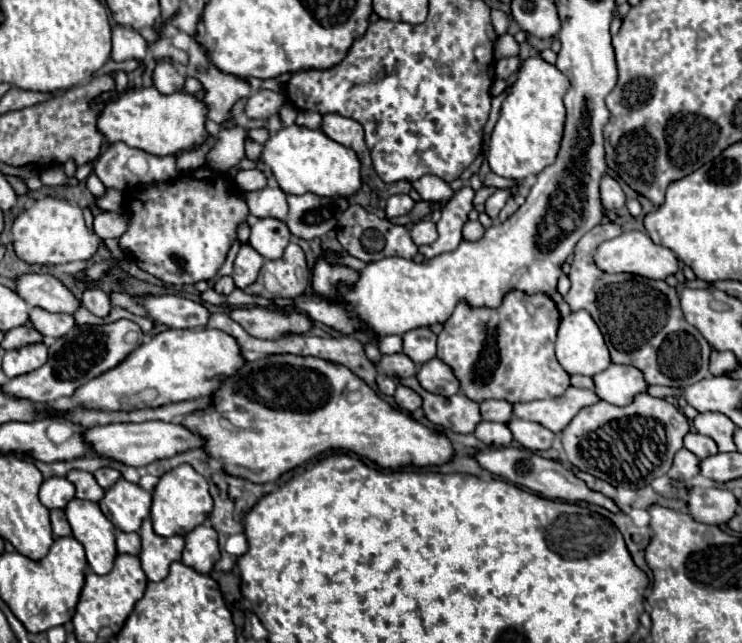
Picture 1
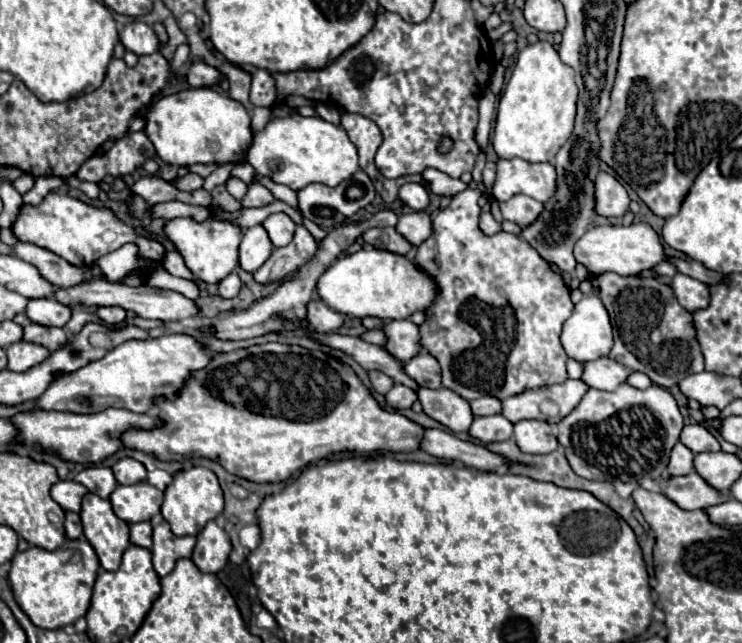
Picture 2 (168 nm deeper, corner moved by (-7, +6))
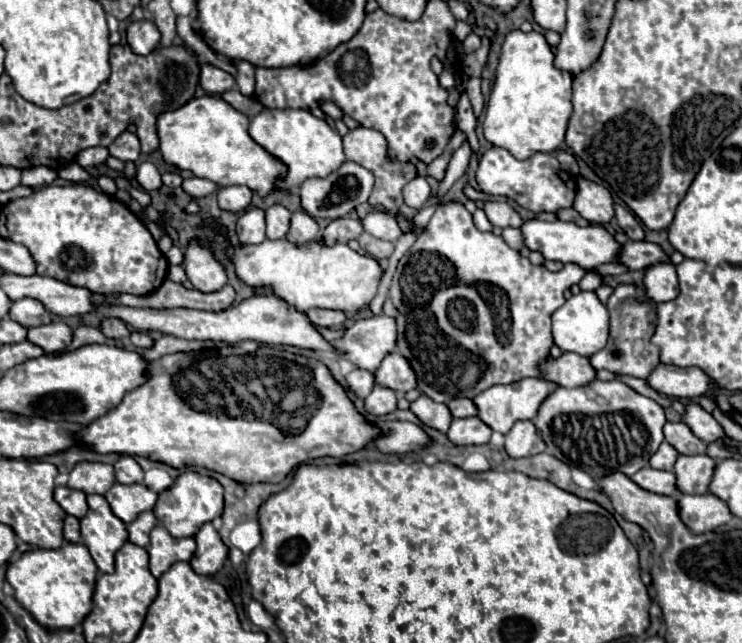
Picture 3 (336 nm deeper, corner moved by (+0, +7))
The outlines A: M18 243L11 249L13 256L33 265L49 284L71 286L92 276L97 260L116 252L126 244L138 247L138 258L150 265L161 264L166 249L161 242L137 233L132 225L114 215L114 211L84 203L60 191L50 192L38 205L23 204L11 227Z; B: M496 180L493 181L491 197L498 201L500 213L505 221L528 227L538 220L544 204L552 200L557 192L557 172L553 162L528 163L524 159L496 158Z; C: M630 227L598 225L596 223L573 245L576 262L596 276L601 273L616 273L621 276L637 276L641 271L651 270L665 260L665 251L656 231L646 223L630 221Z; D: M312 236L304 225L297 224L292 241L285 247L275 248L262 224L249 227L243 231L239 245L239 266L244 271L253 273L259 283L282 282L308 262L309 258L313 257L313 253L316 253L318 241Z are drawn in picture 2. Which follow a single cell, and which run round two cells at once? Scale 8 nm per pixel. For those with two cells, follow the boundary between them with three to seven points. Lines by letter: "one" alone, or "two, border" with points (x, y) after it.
A: two, border (18, 241), (37, 244), (57, 256), (61, 256), (77, 267), (88, 267), (91, 269)
B: two, border (498, 202), (520, 193), (545, 203)
C: one
D: two, border (275, 248), (265, 261), (253, 274)

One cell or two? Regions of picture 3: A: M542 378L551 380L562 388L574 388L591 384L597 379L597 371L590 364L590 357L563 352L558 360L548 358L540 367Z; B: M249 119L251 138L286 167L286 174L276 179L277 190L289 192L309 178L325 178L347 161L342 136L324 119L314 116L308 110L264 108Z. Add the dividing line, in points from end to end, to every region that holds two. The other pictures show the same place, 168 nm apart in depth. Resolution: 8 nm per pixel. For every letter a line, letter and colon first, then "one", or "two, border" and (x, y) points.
A: one
B: one

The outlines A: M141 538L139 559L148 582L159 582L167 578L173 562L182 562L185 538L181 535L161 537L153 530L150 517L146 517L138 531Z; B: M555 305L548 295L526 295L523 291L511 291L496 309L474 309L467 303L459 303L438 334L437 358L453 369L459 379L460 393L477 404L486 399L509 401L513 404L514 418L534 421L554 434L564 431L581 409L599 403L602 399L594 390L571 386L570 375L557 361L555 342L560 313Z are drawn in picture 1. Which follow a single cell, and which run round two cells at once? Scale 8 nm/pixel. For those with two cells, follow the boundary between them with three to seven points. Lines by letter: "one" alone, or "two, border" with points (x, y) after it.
A: one
B: two, border (570, 385), (559, 396), (515, 402), (513, 404)

